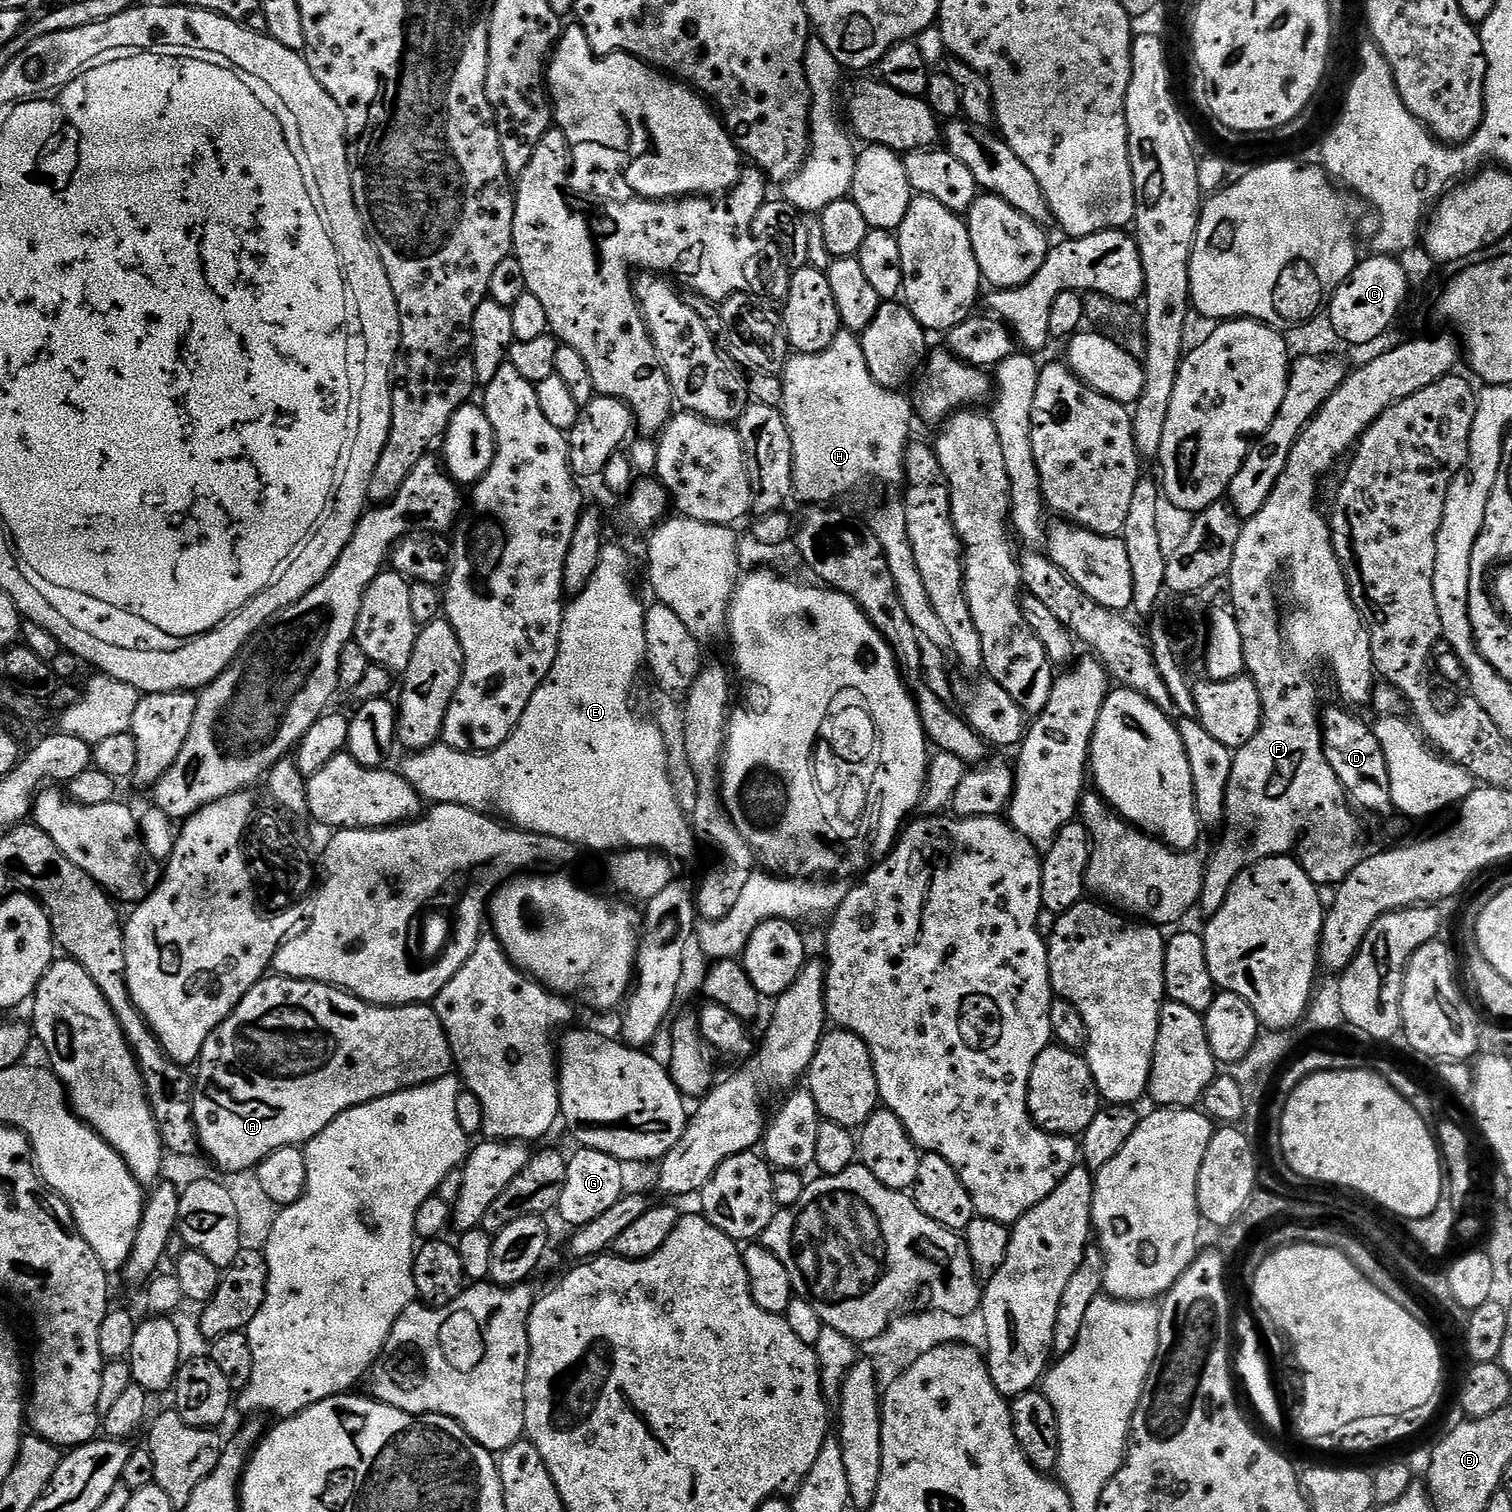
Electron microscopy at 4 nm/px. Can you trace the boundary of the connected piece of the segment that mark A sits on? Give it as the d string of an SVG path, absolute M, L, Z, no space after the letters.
M272 974L259 980L250 989L246 998L242 998L240 1005L216 1027L214 1034L206 1038L206 1046L200 1051L192 1090L192 1117L196 1123L196 1139L202 1152L205 1152L222 1171L244 1172L247 1168L249 1171L278 1150L304 1146L315 1141L316 1137L322 1136L324 1131L332 1127L334 1118L338 1118L346 1110L357 1108L360 1104L369 1104L372 1100L400 1092L403 1088L417 1088L419 1084L428 1084L432 1080L449 1075L453 1068L450 1042L446 1038L435 1007L419 1004L407 1006L365 1004L352 993L334 988L331 984L318 984L315 980L291 980L288 976Z

